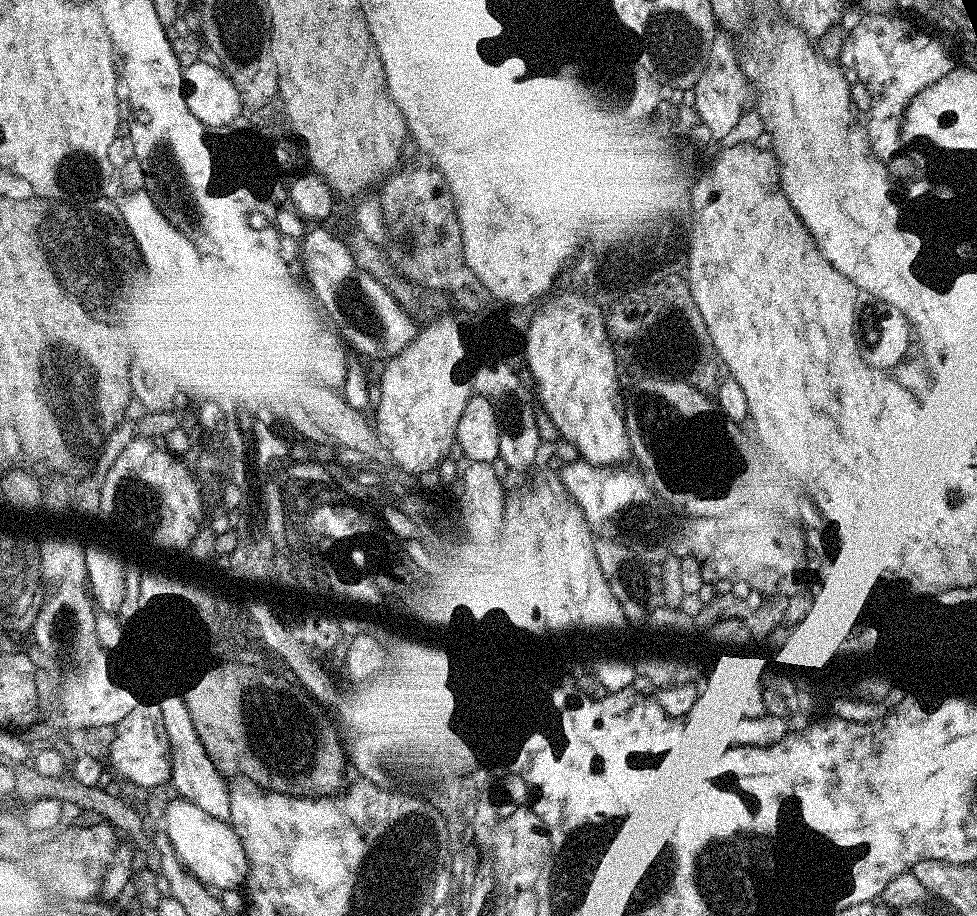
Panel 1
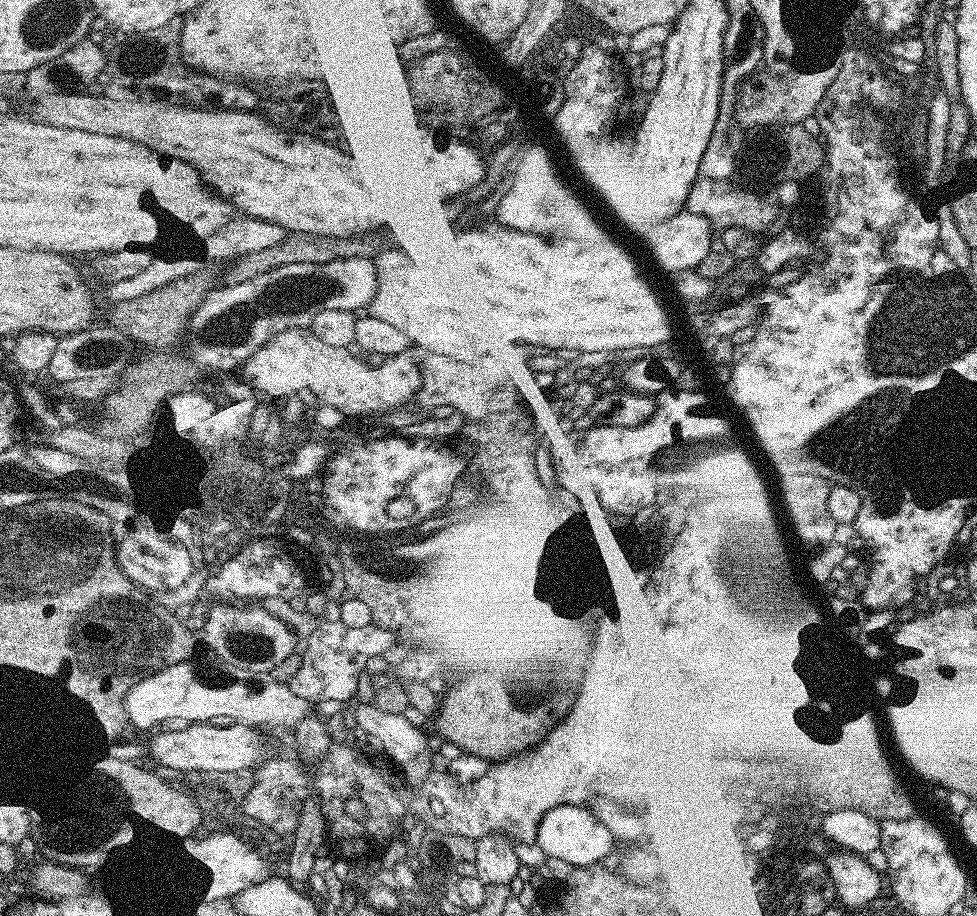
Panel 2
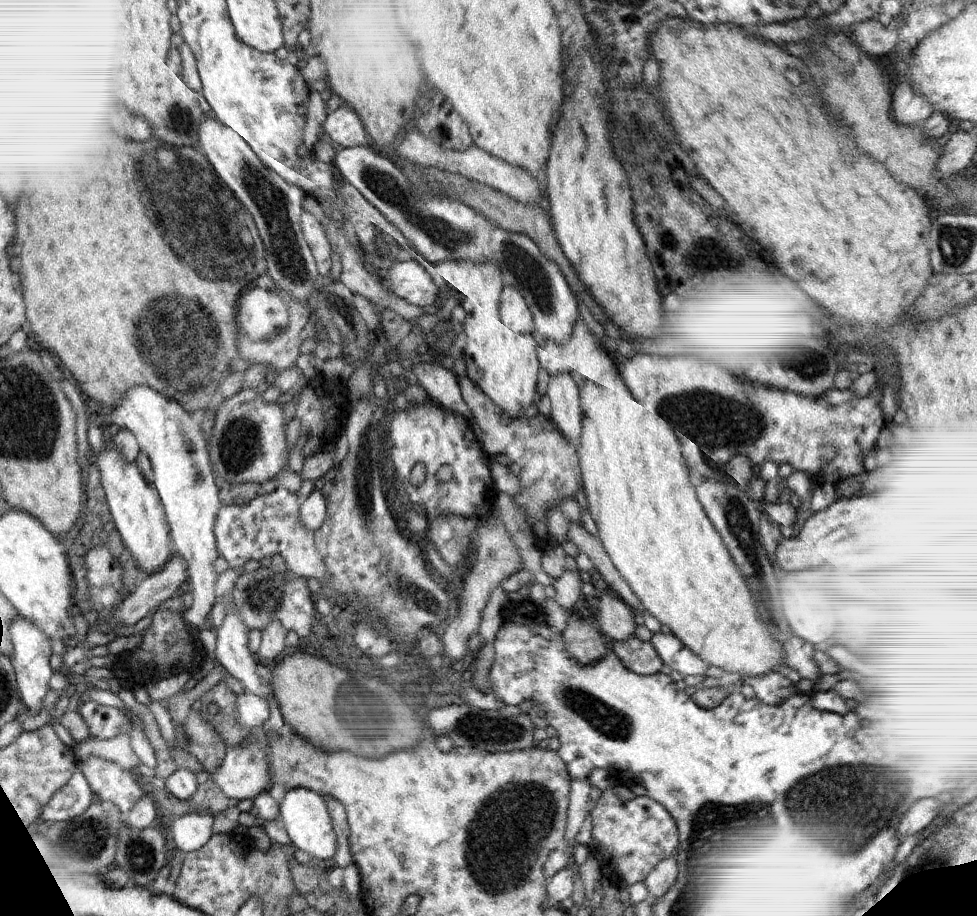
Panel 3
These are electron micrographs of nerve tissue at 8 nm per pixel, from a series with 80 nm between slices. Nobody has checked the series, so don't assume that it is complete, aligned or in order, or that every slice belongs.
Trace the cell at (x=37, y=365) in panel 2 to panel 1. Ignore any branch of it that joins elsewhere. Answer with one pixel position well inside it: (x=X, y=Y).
(x=310, y=197)

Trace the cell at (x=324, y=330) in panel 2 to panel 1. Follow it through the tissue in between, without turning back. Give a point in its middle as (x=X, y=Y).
(x=478, y=434)

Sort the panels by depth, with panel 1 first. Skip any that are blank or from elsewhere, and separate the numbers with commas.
1, 3, 2

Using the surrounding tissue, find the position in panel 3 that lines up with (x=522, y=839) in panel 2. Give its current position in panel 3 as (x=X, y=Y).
(x=264, y=784)

